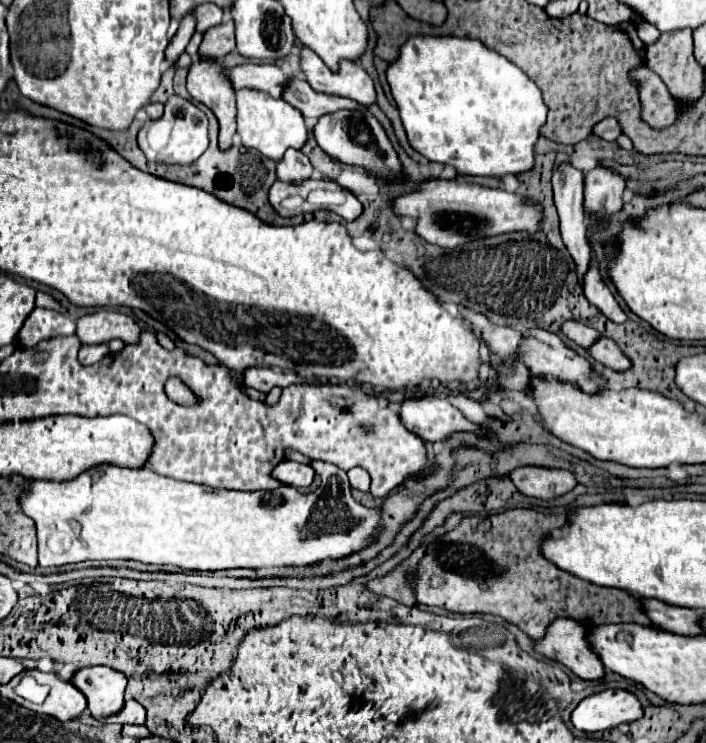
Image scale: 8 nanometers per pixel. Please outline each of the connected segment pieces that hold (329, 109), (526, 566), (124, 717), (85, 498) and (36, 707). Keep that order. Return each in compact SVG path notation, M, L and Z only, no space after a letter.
M298 78L290 80L282 98L302 112L310 130L316 125L320 116L326 116L326 114L332 114L338 110L356 110L362 114L368 112L366 106L358 106L358 102L352 102L350 98L314 92L306 80L298 80Z
M512 508L504 510L500 514L492 514L486 518L480 516L464 516L460 524L438 538L436 550L434 546L426 548L424 558L418 562L418 576L410 574L408 582L412 586L412 592L418 600L418 604L426 606L438 606L450 612L458 614L494 614L502 616L506 622L518 626L524 634L538 640L544 636L546 626L562 616L564 606L564 618L572 618L582 622L582 626L598 626L598 624L618 624L618 622L638 622L638 624L650 624L644 610L640 608L640 602L636 596L618 590L618 588L604 588L590 582L584 582L560 568L556 568L552 562L546 562L546 558L540 554L540 538L552 530L558 530L564 526L564 516L550 512L542 514L532 508Z
M126 698L124 708L122 708L118 714L106 718L104 722L118 722L118 724L146 724L146 708L144 708L140 702L136 702L134 698Z
M98 466L96 472L88 470L86 474L80 474L78 478L72 478L70 482L46 482L46 480L26 480L24 492L18 498L22 512L36 522L38 528L38 564L48 568L48 566L64 566L64 564L74 564L82 560L140 560L144 564L174 564L182 570L224 570L224 568L238 568L238 566L248 566L248 568L262 568L262 566L306 566L306 564L316 564L324 558L342 558L352 554L354 550L366 548L370 544L370 538L374 534L374 528L378 524L380 512L376 508L366 508L358 504L352 494L350 494L350 484L348 476L344 470L328 470L328 480L322 480L318 490L312 494L300 494L296 488L280 488L280 502L278 502L278 492L276 490L266 490L266 492L240 492L240 490L220 490L220 488L210 488L194 482L182 482L174 478L160 476L152 472L150 468L142 470L130 470L122 466Z
M30 670L30 674L36 678L38 684L48 684L50 694L42 704L26 704L26 708L38 712L38 714L48 714L54 716L62 722L78 718L86 710L86 698L84 694L72 686L72 682L58 678L54 672L40 672L40 670Z

